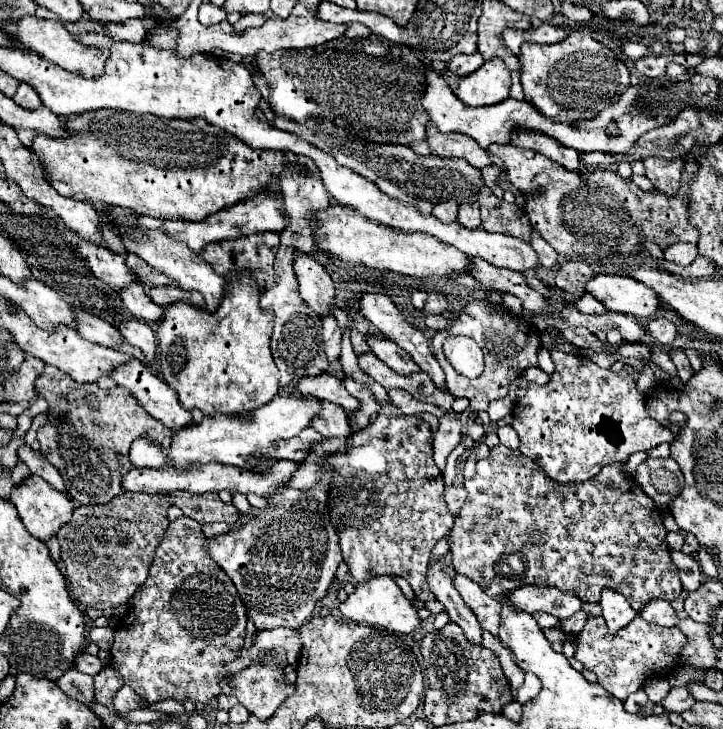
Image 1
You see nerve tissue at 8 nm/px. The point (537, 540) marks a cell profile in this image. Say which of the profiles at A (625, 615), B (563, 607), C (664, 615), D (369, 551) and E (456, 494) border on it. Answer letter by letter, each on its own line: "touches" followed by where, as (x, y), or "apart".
A: touches (619, 593)
B: touches (548, 586)
C: touches (652, 599)
D: touches (451, 526)
E: touches (464, 501)

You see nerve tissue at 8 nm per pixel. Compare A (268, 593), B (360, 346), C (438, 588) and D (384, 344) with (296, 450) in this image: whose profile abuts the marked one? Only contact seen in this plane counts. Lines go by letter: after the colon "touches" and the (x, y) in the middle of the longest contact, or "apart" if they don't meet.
A: touches (309, 449)
B: apart
C: apart
D: apart

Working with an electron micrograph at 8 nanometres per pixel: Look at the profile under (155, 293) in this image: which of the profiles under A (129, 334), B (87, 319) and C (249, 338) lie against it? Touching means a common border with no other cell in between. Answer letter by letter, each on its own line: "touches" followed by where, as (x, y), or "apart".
A: apart
B: apart
C: touches (186, 302)

